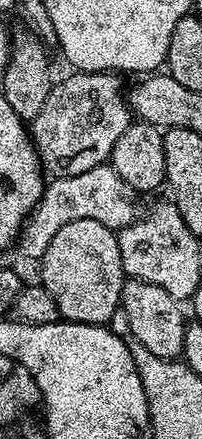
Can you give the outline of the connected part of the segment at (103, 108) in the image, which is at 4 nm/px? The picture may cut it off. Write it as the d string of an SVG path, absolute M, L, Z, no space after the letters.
M73 72L70 78L58 81L51 88L51 96L43 103L39 116L31 120L33 147L41 158L46 175L53 178L79 176L79 172L91 172L91 168L104 166L112 159L115 140L127 132L131 124L131 111L126 91L121 91L121 82L113 72Z

